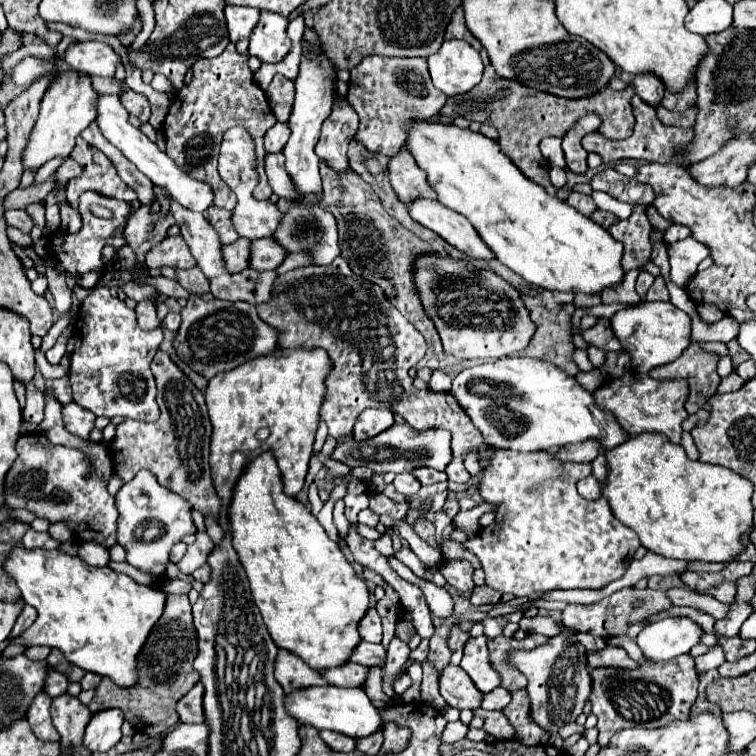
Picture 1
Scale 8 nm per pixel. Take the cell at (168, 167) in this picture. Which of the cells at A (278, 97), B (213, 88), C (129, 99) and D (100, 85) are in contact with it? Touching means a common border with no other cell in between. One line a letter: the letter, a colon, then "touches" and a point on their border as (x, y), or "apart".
A: apart
B: touches (191, 177)
C: touches (123, 106)
D: touches (107, 93)

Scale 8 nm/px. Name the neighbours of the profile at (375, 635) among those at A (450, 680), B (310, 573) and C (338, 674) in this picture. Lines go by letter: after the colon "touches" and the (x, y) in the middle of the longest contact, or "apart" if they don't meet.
A: apart
B: touches (358, 623)
C: apart

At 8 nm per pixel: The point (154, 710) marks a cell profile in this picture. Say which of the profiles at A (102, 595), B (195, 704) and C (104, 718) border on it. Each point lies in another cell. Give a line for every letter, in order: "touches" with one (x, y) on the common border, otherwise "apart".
A: touches (138, 653)
B: touches (179, 698)
C: touches (112, 707)

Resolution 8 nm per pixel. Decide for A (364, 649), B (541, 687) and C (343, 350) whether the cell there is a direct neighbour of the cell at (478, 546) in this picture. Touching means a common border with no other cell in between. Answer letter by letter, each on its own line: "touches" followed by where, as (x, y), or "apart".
A: apart
B: apart
C: touches (488, 460)

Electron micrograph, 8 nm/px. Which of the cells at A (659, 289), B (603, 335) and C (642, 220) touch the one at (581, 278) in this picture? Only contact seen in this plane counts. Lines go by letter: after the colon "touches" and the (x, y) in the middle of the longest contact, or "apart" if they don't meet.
A: apart
B: apart
C: touches (622, 246)

